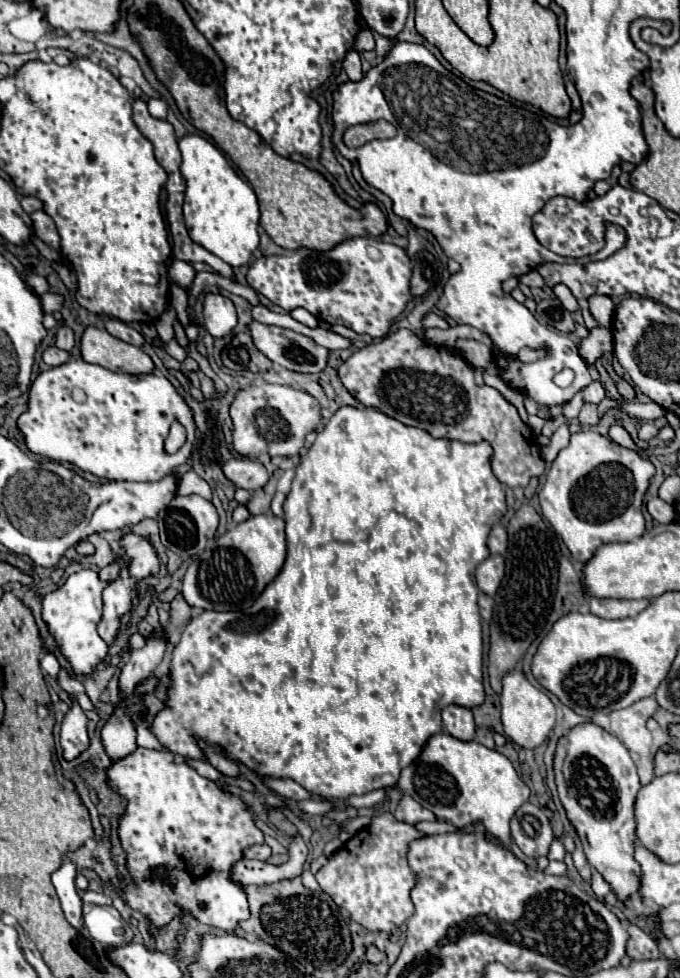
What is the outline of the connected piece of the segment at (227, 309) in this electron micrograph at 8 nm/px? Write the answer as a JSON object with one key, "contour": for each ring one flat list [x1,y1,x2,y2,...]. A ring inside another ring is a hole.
{"contour":[[207,292,203,298,203,320,211,336,221,338,229,334,237,324,237,312,233,302,223,294]]}

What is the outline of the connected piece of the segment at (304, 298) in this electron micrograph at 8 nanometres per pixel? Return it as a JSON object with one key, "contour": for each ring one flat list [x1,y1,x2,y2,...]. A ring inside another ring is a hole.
{"contour":[[365,236,345,240,329,252,299,248,283,256,261,256,249,268,247,282,283,310,301,306,317,320,381,338,411,300,411,268,413,264,403,248]]}

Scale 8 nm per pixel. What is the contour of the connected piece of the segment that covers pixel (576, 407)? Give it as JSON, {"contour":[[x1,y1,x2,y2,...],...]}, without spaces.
{"contour":[[581,390,575,394,569,403,565,405,562,413,568,419,576,418,583,405,583,391]]}

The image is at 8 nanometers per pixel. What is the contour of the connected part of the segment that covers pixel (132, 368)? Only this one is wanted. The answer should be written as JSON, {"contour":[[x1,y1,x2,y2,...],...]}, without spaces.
{"contour":[[89,326,81,338,81,356,117,374,153,374,153,360,137,346,111,336,105,328]]}

